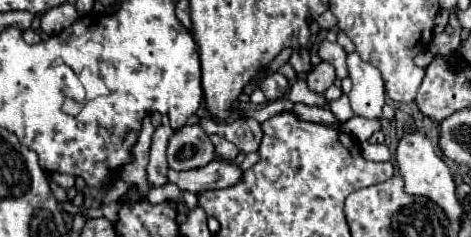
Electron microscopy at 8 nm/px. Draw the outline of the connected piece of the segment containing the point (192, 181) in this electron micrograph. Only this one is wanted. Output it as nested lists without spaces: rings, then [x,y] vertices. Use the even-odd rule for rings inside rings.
[[[214,159],[206,167],[196,171],[168,171],[168,181],[178,185],[182,191],[202,193],[206,189],[232,187],[242,181],[242,169],[238,165]]]

